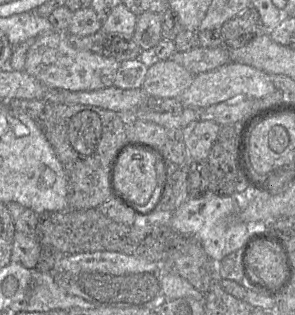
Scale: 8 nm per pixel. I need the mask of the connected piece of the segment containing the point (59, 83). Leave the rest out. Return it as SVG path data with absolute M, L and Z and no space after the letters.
M57 30L44 33L32 41L26 54L24 71L37 79L48 89L66 90L73 92L89 92L113 86L116 72L121 62L111 57L98 55L90 51L74 48L66 39L65 32Z

